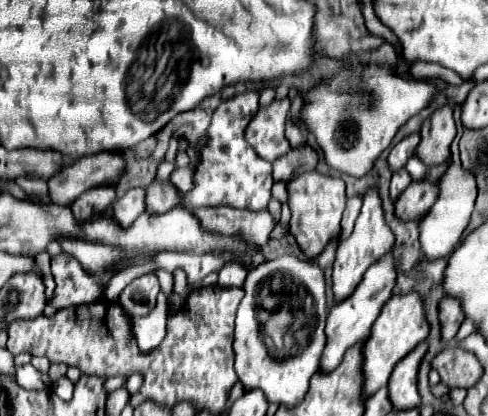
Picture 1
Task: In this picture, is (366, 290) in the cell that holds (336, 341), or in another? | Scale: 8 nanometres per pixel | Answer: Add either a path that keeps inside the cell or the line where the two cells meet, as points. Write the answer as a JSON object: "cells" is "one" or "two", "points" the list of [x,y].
{"cells":"one","points":[[345,332],[359,309]]}

